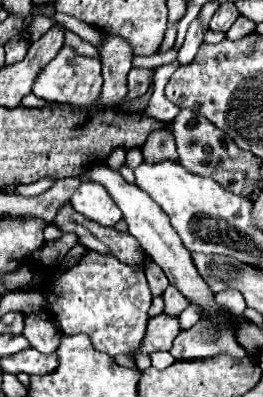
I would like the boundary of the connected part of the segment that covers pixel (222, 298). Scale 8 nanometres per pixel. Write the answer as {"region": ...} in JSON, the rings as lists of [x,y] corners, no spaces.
{"region":[[[227,289],[227,291],[217,293],[217,295],[215,295],[215,301],[217,301],[219,305],[229,307],[233,313],[243,313],[245,307],[247,307],[243,295],[241,295],[239,291],[233,291],[233,289]]]}

